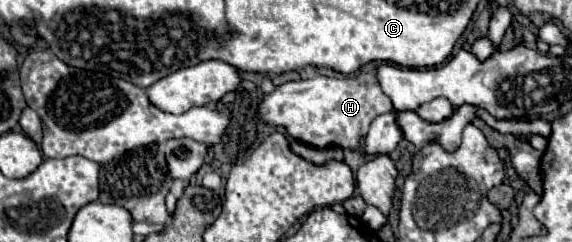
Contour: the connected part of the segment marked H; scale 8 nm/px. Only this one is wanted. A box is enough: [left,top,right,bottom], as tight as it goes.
[259,71,393,151]

